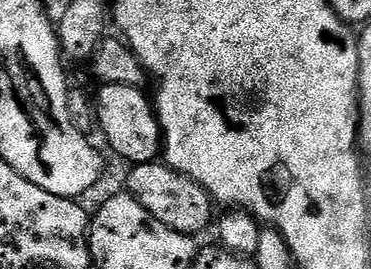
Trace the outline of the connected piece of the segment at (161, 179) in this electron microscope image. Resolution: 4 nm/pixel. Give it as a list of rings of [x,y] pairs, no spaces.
[[[165,162],[135,164],[129,170],[131,172],[124,184],[125,191],[134,196],[136,202],[140,202],[140,206],[144,206],[148,214],[152,214],[152,218],[164,222],[164,226],[182,232],[185,236],[197,237],[198,232],[204,231],[209,224],[211,227],[216,216],[216,204],[210,199],[204,186],[182,172],[177,172]]]

